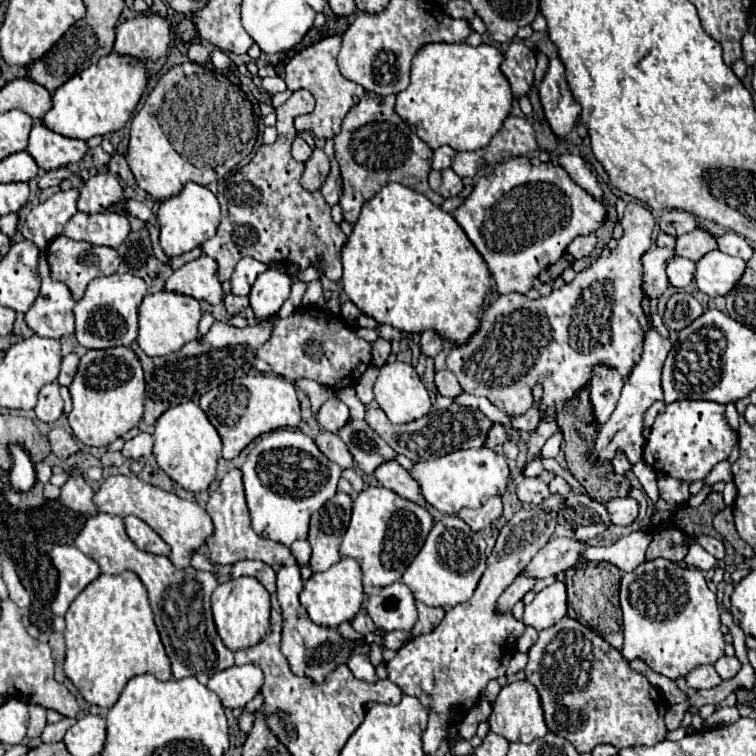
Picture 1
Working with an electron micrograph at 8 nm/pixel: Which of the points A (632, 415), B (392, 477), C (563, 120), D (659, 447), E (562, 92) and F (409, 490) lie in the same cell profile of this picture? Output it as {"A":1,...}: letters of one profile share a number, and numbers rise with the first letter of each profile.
{"A":1,"B":2,"C":3,"D":4,"E":3,"F":2}

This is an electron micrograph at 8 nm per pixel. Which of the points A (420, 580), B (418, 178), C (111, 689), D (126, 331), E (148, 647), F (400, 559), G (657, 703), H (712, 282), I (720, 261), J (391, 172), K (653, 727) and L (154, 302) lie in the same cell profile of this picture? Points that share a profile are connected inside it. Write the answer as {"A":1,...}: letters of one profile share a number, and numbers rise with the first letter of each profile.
{"A":1,"B":2,"C":3,"D":4,"E":3,"F":5,"G":6,"H":7,"I":7,"J":2,"K":6,"L":8}

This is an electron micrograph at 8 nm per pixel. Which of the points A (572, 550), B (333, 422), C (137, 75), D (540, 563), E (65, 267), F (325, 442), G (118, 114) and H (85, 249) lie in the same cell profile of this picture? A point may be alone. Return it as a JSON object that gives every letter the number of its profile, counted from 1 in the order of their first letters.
{"A":1,"B":2,"C":3,"D":1,"E":4,"F":5,"G":3,"H":4}

